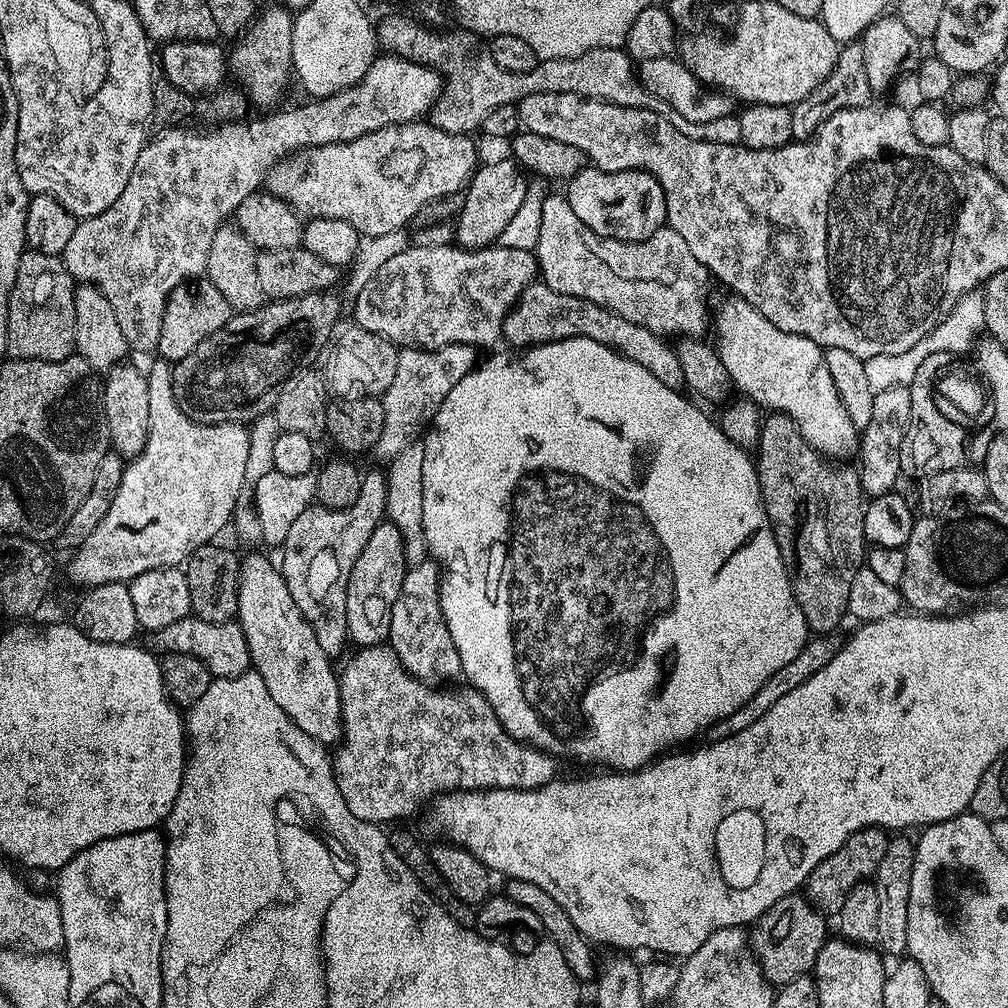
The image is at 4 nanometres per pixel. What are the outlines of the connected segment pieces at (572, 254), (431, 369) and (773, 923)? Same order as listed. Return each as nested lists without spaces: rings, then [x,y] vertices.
[[[545,195],[542,199],[542,226],[538,230],[538,242],[534,249],[534,255],[536,257],[539,279],[546,286],[550,286],[550,290],[558,290],[558,294],[574,294],[574,298],[586,298],[590,302],[594,302],[598,306],[618,314],[622,318],[626,318],[629,322],[638,322],[638,326],[646,326],[646,330],[650,330],[655,336],[665,338],[700,338],[705,335],[703,332],[707,328],[709,331],[708,280],[710,281],[710,273],[706,266],[702,266],[702,262],[698,262],[698,258],[694,258],[694,254],[690,254],[690,246],[686,246],[686,241],[672,228],[667,226],[659,228],[657,232],[650,234],[650,238],[639,240],[636,244],[628,244],[625,240],[606,240],[604,237],[594,234],[594,230],[582,226],[581,220],[574,215],[574,210],[570,210],[570,202],[567,195]]]
[[[451,344],[431,350],[427,348],[400,348],[396,357],[398,358],[398,370],[394,370],[394,382],[390,382],[390,386],[384,391],[382,397],[384,421],[382,422],[382,434],[378,434],[378,442],[374,449],[374,456],[384,460],[383,462],[391,462],[398,454],[402,454],[402,450],[406,450],[406,446],[417,443],[427,433],[432,419],[436,417],[446,398],[446,394],[450,394],[450,390],[454,390],[456,383],[462,378],[466,378],[466,374],[470,374],[478,363],[477,349],[470,344]]]
[[[804,894],[778,898],[778,902],[760,916],[750,932],[750,947],[769,984],[779,986],[799,976],[807,976],[815,969],[818,954],[830,936],[824,920],[827,920],[825,913],[813,906]]]

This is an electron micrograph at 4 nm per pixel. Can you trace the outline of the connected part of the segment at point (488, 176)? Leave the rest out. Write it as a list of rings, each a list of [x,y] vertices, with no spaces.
[[[511,158],[496,160],[493,164],[481,163],[472,174],[470,187],[463,193],[464,205],[460,208],[460,217],[454,220],[455,243],[461,248],[486,248],[495,245],[502,230],[506,230],[510,218],[514,218],[522,202],[529,199],[530,192],[524,179],[525,173]]]

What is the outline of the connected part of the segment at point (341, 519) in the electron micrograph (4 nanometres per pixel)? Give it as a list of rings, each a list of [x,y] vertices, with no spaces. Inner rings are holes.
[[[383,471],[367,472],[362,476],[362,490],[354,506],[334,510],[313,503],[290,525],[282,545],[278,567],[288,583],[290,598],[304,615],[304,621],[314,630],[322,650],[328,657],[336,658],[349,643],[346,626],[346,586],[350,570],[362,554],[362,546],[370,542],[370,534],[386,520],[386,486],[388,477]]]

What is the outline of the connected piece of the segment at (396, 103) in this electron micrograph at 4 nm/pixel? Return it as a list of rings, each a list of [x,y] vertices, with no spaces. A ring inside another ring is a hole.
[[[391,54],[377,55],[376,61],[370,66],[364,77],[354,86],[343,88],[341,92],[335,92],[333,96],[323,98],[312,98],[301,108],[288,108],[285,112],[276,112],[273,116],[268,116],[265,120],[252,120],[249,124],[244,122],[224,122],[221,128],[216,128],[213,132],[199,132],[196,128],[189,126],[168,126],[156,137],[149,139],[144,148],[138,154],[138,162],[134,162],[134,170],[130,174],[130,182],[126,182],[126,190],[122,190],[121,196],[115,200],[114,206],[110,210],[102,210],[102,214],[94,214],[90,218],[77,223],[74,234],[70,237],[70,242],[66,250],[62,253],[62,259],[66,270],[72,275],[73,281],[82,284],[93,284],[102,294],[106,294],[106,299],[110,302],[110,307],[114,309],[114,315],[118,317],[118,326],[122,326],[122,334],[126,338],[129,349],[135,352],[152,352],[155,349],[158,338],[162,334],[162,314],[166,314],[166,302],[170,294],[178,285],[185,282],[192,282],[204,272],[206,258],[210,254],[210,242],[214,242],[214,234],[220,229],[235,212],[238,206],[242,206],[245,198],[250,198],[250,194],[261,191],[262,185],[267,181],[268,171],[279,164],[281,160],[288,159],[293,152],[298,152],[302,148],[317,148],[323,144],[337,144],[347,140],[357,140],[362,138],[362,134],[370,134],[374,130],[382,130],[391,124],[410,124],[417,118],[424,118],[431,113],[436,99],[444,90],[444,78],[440,73],[432,68],[427,68],[425,64],[419,64],[413,60],[407,60],[401,56]]]

